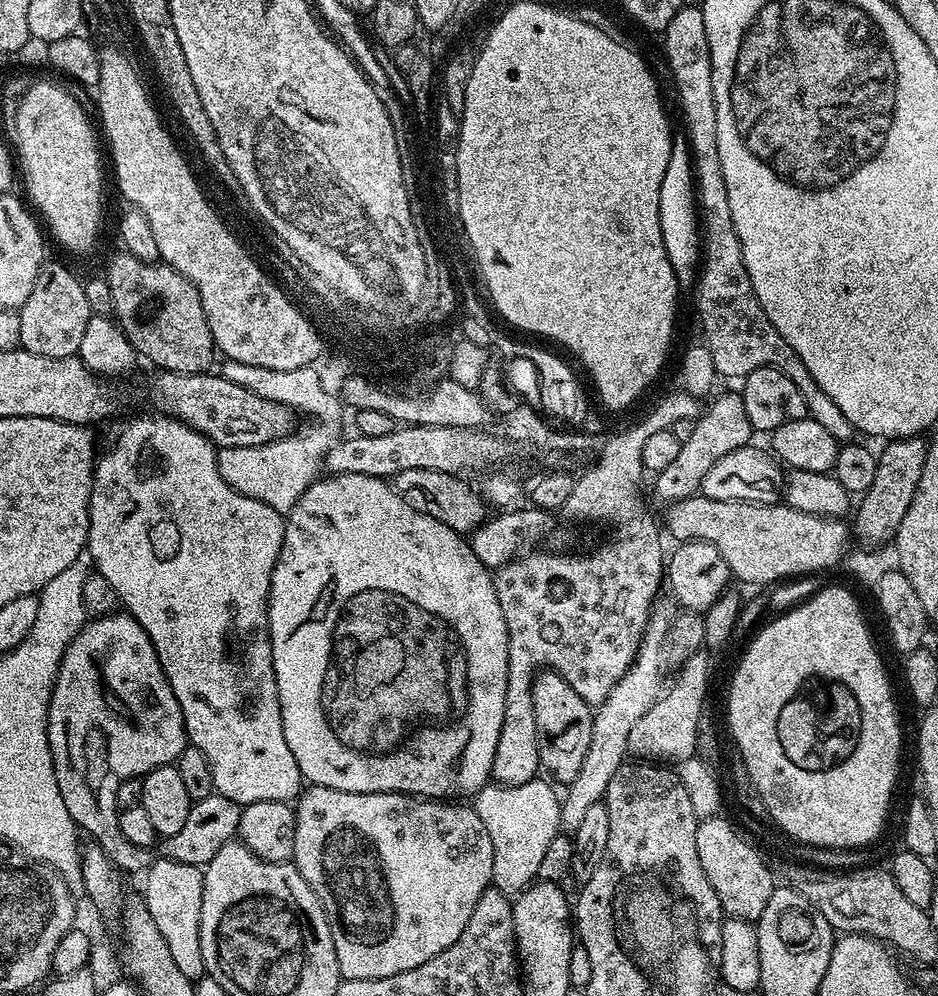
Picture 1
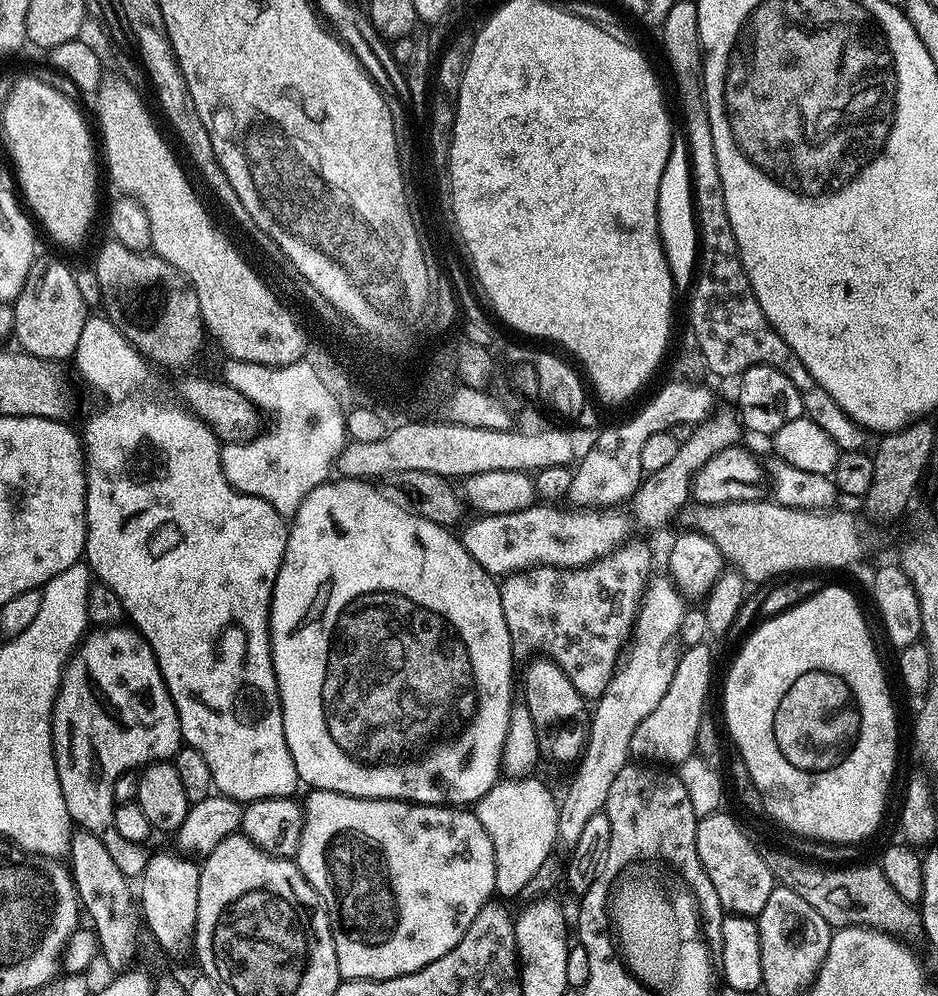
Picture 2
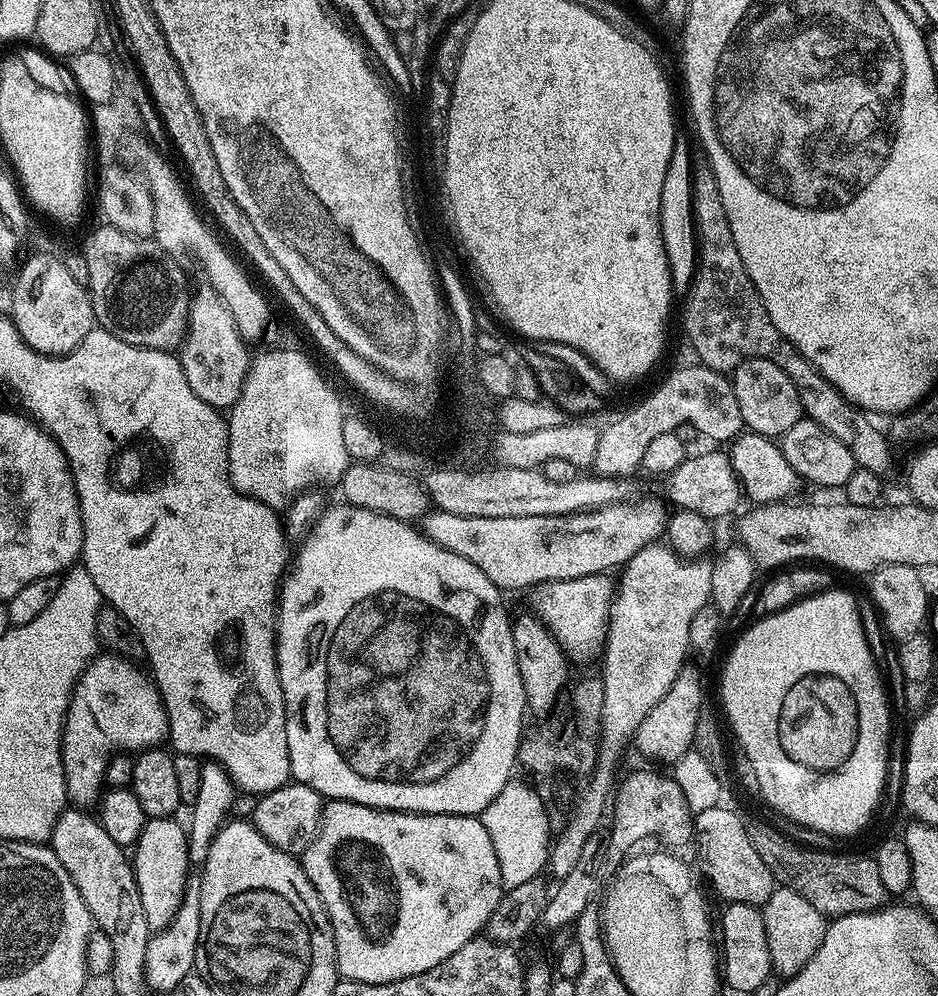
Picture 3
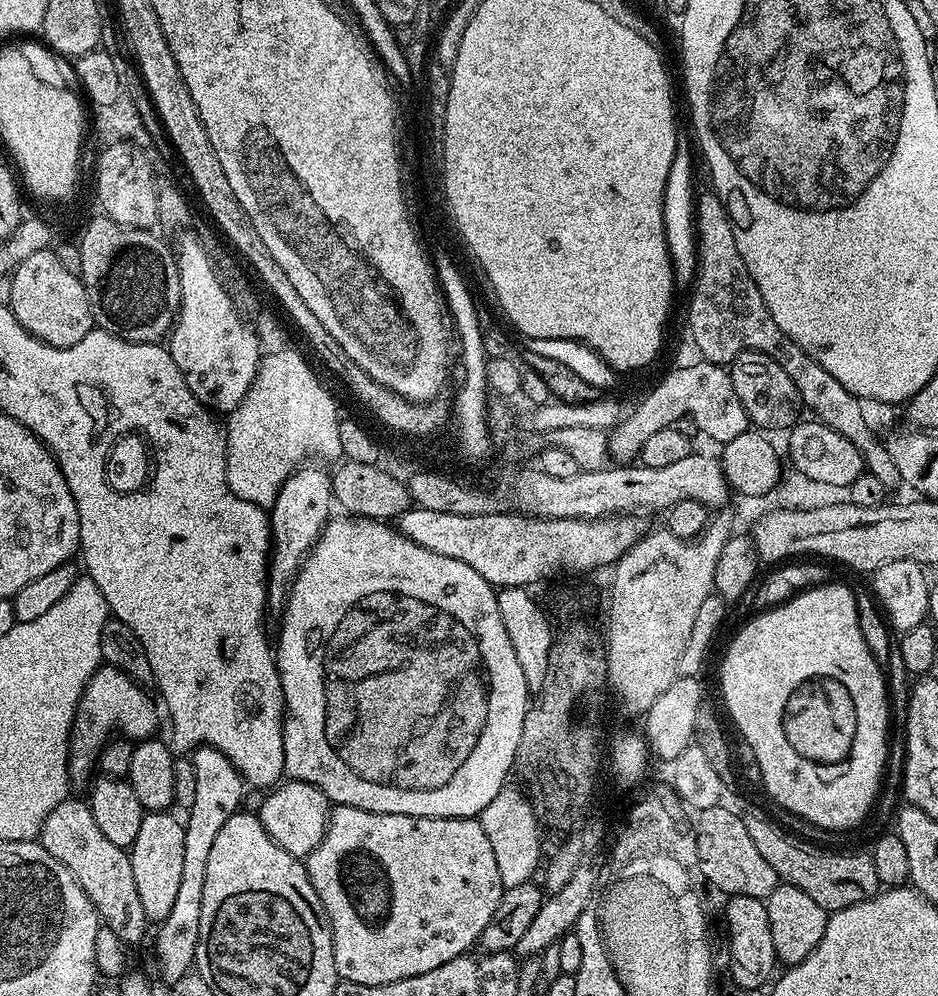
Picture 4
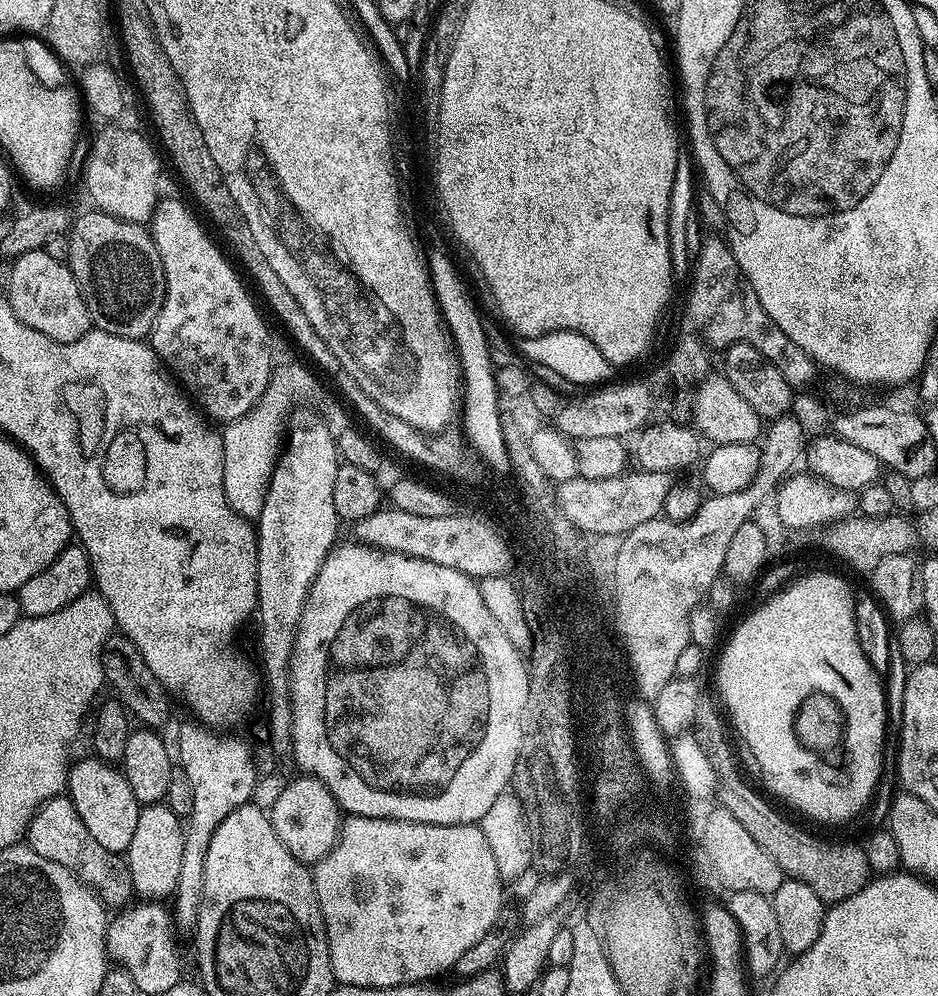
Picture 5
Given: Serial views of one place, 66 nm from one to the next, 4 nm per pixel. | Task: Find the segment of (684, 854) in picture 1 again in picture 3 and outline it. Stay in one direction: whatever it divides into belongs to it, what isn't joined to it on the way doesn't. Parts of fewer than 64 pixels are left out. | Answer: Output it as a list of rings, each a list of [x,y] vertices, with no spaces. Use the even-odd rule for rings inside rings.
[[[632,772],[629,774],[628,777],[621,779],[619,781],[618,787],[615,789],[614,792],[614,799],[611,801],[610,804],[610,820],[612,816],[612,837],[609,835],[606,840],[607,847],[609,849],[612,848],[616,852],[624,852],[627,853],[629,850],[627,848],[632,848],[635,846],[636,843],[639,842],[639,840],[644,840],[647,838],[647,836],[662,836],[666,840],[670,840],[672,843],[676,844],[679,842],[679,840],[688,840],[691,841],[694,836],[694,813],[686,806],[686,798],[682,794],[681,788],[678,786],[678,782],[675,778],[673,778],[671,775],[663,776],[660,772]]]

